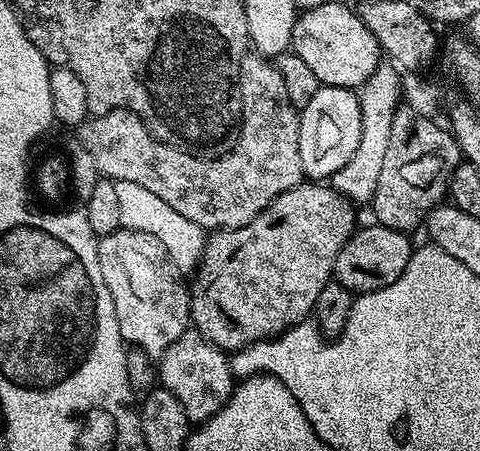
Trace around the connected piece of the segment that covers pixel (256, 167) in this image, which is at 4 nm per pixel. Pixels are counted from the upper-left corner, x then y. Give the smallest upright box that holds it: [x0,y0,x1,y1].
[78,53,305,229]

